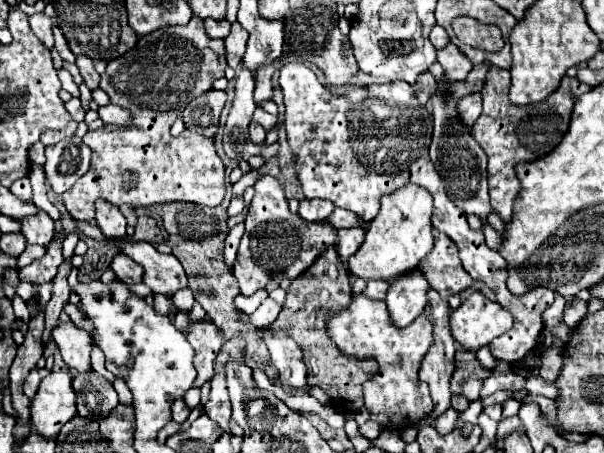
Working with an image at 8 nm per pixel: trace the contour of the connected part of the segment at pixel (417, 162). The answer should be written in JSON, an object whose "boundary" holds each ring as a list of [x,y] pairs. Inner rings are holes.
{"boundary":[[[287,62],[281,68],[279,84],[285,96],[287,138],[295,154],[295,168],[305,198],[331,200],[335,206],[359,214],[363,226],[367,226],[379,212],[381,196],[409,184],[425,188],[433,196],[433,228],[455,240],[459,258],[471,278],[483,280],[497,294],[497,302],[513,314],[511,330],[489,344],[491,354],[509,364],[519,364],[537,346],[543,330],[541,314],[553,304],[555,294],[545,286],[531,288],[525,294],[513,294],[507,288],[505,258],[487,248],[483,232],[469,228],[467,216],[447,198],[443,182],[427,158],[431,112],[417,102],[413,88],[407,82],[389,82],[353,88],[345,96],[335,96],[317,80],[311,68],[299,62]],[[389,114],[403,114],[403,130],[399,130],[395,118]]]}

